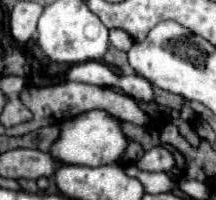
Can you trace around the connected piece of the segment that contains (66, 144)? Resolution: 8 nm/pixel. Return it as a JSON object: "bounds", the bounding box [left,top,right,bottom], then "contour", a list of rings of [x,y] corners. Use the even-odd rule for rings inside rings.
{"bounds":[51,110,127,166],"contour":[[[91,110],[61,124],[61,136],[51,146],[51,156],[77,166],[103,166],[103,164],[115,164],[117,158],[125,152],[125,146],[127,142],[125,134],[119,128],[119,120],[115,120],[107,112]]]}

